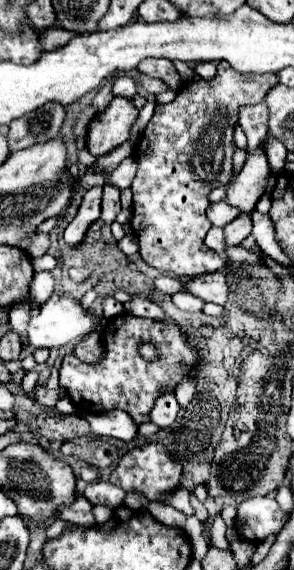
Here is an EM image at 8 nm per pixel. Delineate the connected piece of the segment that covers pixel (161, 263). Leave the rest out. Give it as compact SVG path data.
M220 62L214 78L192 80L188 86L182 86L174 102L156 106L154 116L148 122L148 128L144 130L136 150L138 174L132 182L134 212L130 224L140 246L140 256L146 264L188 278L226 268L226 260L204 244L204 236L210 230L210 222L206 218L206 208L210 206L208 194L214 188L228 184L232 178L232 154L236 150L232 134L238 124L238 110L242 106L254 106L262 102L268 90L274 86L276 74L274 78L266 78L260 74L242 74L236 72L230 64Z

